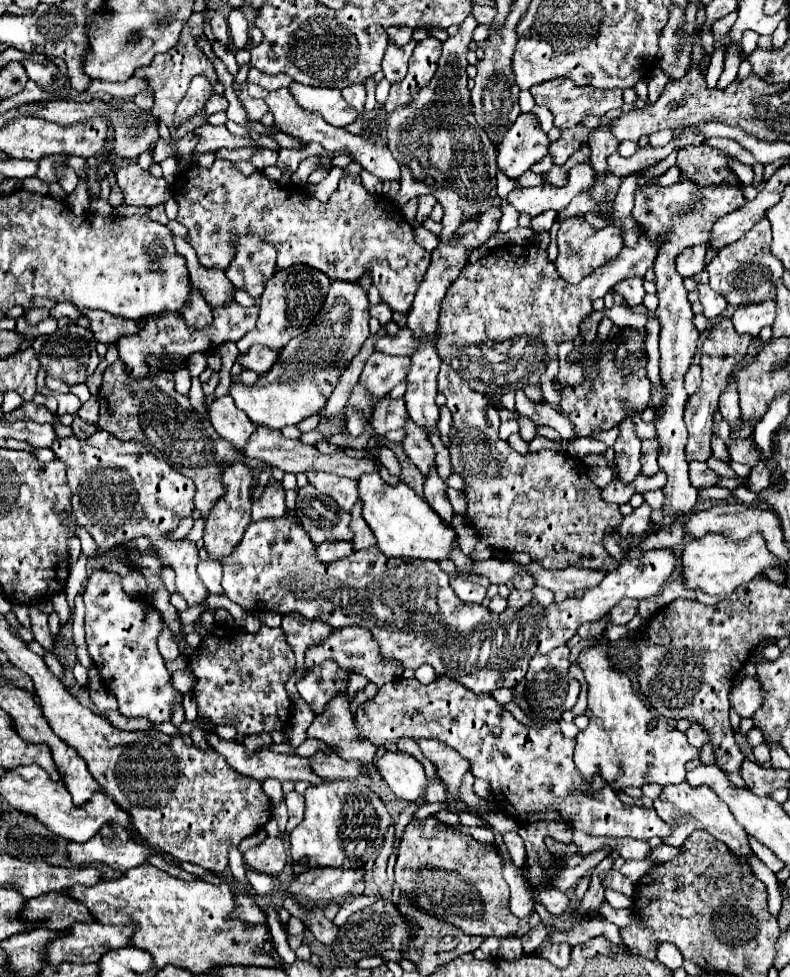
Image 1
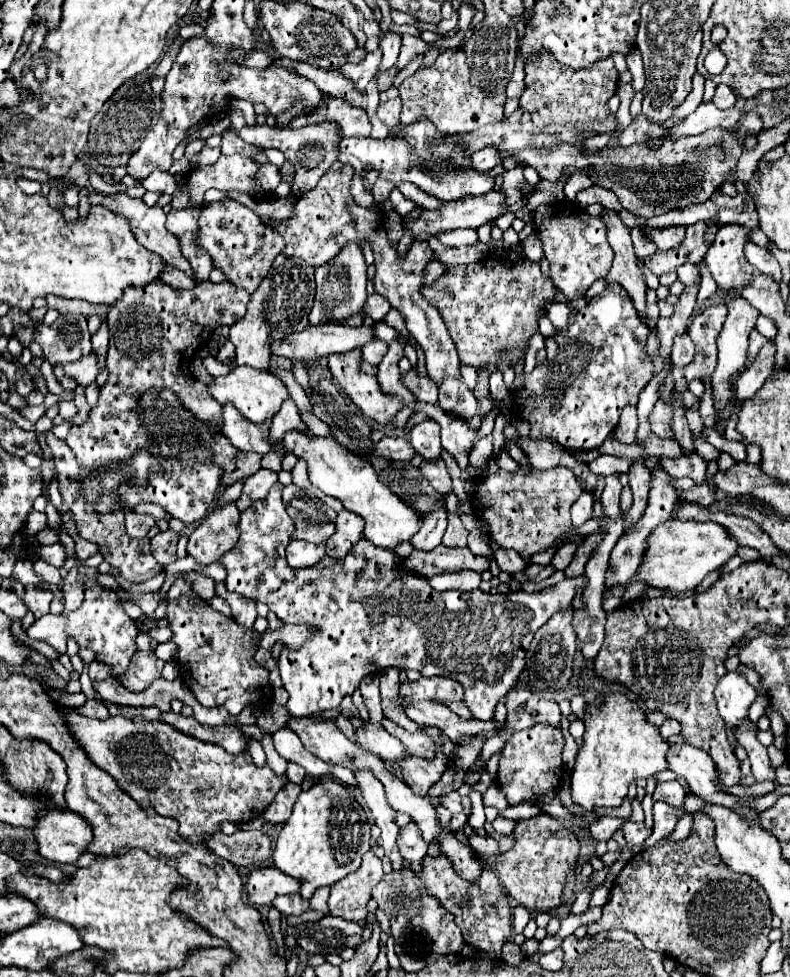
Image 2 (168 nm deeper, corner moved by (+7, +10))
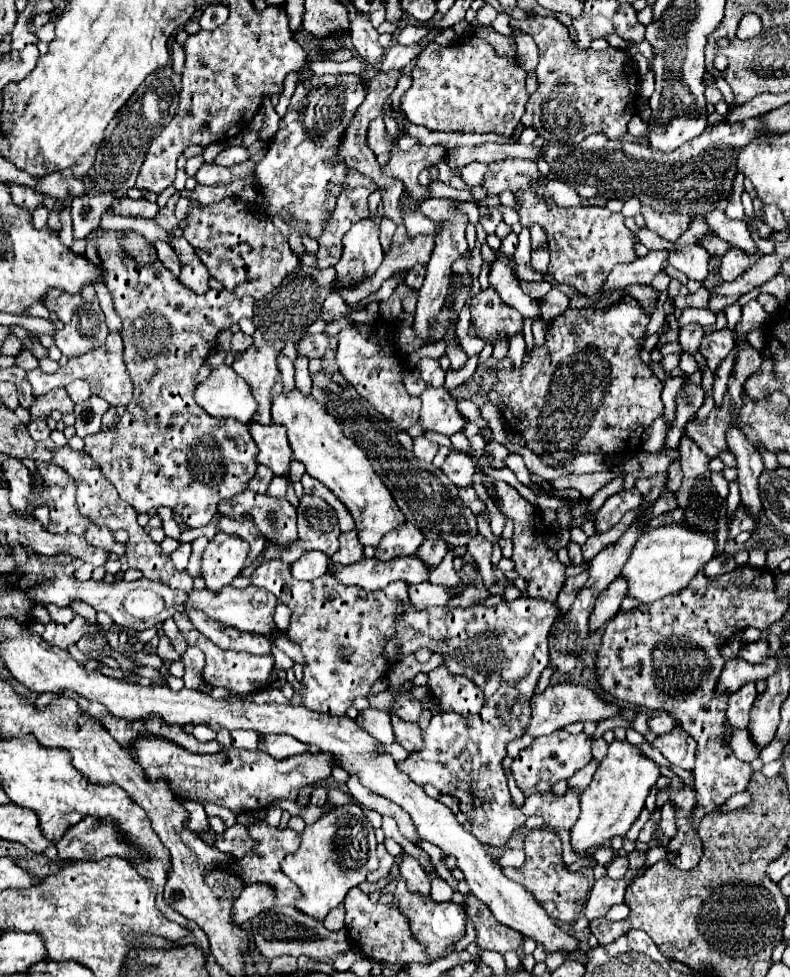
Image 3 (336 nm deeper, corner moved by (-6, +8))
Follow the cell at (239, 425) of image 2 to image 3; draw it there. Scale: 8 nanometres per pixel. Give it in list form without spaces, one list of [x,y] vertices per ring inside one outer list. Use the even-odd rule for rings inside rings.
[[[250,422],[248,428],[250,428],[250,436],[254,438],[258,446],[256,460],[272,468],[274,474],[286,476],[290,468],[290,460],[292,460],[292,450],[286,438],[286,428],[282,428],[282,424],[272,424],[272,422],[270,424]]]

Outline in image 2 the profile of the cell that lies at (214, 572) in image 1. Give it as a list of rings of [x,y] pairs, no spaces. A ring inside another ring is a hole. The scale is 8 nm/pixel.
[[[217,584],[217,596],[225,598],[233,610],[231,618],[243,626],[243,628],[253,628],[253,622],[257,620],[257,608],[255,608],[255,602],[253,600],[247,600],[247,598],[241,598],[239,594],[229,594],[223,584]]]

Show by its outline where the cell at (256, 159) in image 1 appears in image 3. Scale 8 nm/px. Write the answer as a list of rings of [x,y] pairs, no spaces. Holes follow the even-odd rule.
[[[242,144],[240,146],[226,146],[218,154],[216,164],[220,164],[220,166],[232,166],[232,164],[240,164],[240,162],[244,162],[248,158],[250,158],[250,150],[244,148]]]

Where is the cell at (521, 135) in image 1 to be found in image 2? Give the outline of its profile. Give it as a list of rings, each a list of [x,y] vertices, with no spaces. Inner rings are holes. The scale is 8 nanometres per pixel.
[[[483,148],[471,156],[471,168],[477,172],[491,172],[501,162],[497,148]]]

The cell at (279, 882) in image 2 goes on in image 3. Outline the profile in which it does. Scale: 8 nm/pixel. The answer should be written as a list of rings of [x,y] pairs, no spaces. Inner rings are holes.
[[[250,884],[242,890],[242,894],[234,902],[232,918],[236,924],[244,924],[246,920],[258,916],[264,910],[274,906],[274,888],[268,884]]]

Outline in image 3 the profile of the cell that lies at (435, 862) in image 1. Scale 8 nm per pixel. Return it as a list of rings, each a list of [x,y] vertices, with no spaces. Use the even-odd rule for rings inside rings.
[[[466,894],[464,900],[468,918],[474,922],[476,928],[476,944],[482,950],[496,950],[500,954],[506,954],[510,950],[522,948],[524,936],[520,932],[514,932],[514,928],[506,928],[504,924],[496,922],[490,908],[476,900],[476,896]]]

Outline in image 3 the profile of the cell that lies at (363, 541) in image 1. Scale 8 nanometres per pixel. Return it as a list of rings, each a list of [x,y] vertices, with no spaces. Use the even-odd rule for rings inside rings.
[[[354,528],[350,532],[342,532],[340,534],[340,548],[336,550],[336,554],[332,554],[332,562],[350,566],[362,558],[364,558],[364,546],[358,540],[358,530]]]

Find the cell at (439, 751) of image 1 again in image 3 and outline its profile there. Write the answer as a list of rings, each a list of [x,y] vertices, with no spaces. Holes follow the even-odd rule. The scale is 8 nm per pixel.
[[[392,716],[392,726],[396,726],[394,736],[396,742],[402,744],[408,752],[418,752],[420,748],[424,748],[424,738],[422,738],[422,730],[418,724],[412,722],[404,722],[398,716]]]

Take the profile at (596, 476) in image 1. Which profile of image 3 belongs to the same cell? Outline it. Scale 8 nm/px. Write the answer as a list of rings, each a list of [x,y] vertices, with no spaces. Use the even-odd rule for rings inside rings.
[[[712,472],[710,480],[712,480],[712,486],[716,488],[716,492],[718,492],[722,498],[726,498],[726,496],[728,496],[728,480],[722,476],[722,472]]]

